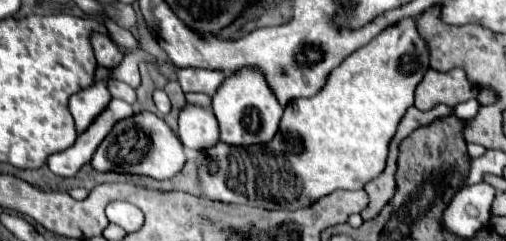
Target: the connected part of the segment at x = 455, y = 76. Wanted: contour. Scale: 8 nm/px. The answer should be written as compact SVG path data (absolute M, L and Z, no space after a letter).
M429 68L415 90L415 106L419 110L431 110L437 104L455 106L469 98L477 98L477 88L469 84L465 72L459 68L449 72Z

